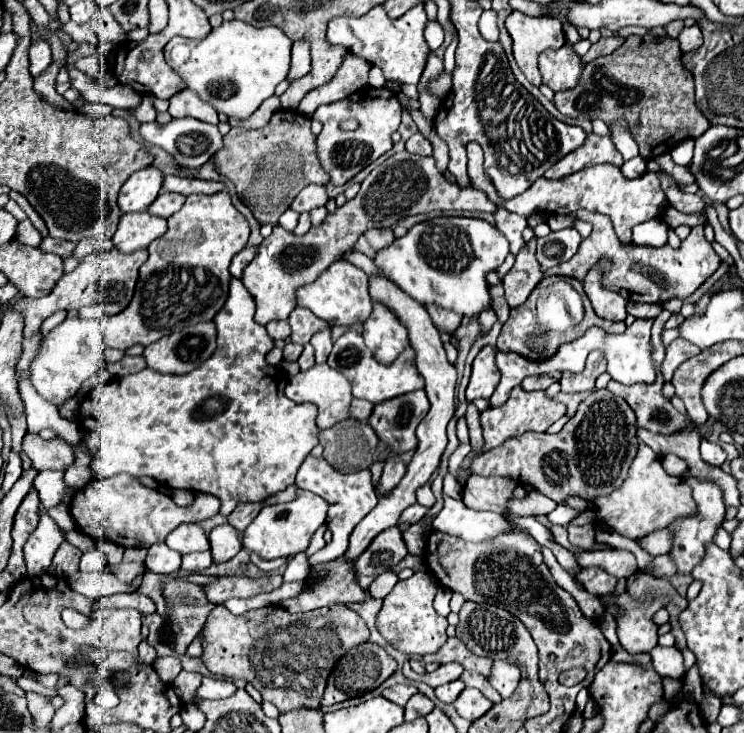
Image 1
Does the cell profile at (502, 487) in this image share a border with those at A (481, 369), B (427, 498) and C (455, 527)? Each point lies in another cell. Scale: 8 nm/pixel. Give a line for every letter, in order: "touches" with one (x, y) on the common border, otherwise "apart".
A: apart
B: apart
C: touches (484, 511)

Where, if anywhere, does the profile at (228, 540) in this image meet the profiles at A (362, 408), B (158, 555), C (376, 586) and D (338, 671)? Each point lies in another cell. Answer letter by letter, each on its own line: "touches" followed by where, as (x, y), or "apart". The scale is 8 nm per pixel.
A: apart
B: apart
C: apart
D: apart

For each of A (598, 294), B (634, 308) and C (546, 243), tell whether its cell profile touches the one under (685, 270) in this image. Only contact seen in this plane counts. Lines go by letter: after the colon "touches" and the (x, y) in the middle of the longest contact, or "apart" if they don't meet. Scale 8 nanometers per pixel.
A: touches (609, 289)
B: touches (652, 303)
C: touches (567, 260)

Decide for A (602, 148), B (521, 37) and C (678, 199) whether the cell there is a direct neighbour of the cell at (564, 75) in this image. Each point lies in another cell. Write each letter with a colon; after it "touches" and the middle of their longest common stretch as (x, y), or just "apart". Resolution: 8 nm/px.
A: apart
B: touches (541, 52)
C: apart

